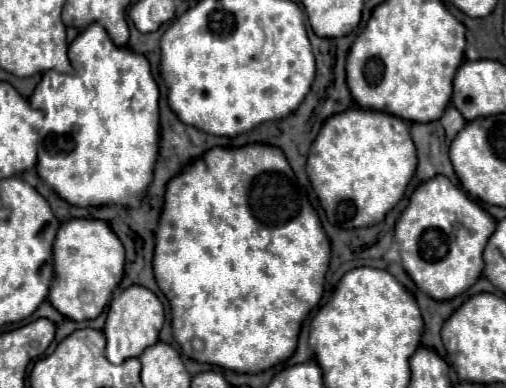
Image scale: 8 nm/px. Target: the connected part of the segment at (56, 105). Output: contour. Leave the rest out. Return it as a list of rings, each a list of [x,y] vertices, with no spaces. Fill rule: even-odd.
[[[91,24],[73,40],[69,62],[75,68],[73,76],[53,70],[45,72],[29,98],[29,104],[45,114],[45,126],[39,130],[37,144],[39,176],[73,206],[121,204],[125,208],[139,208],[153,180],[159,152],[159,88],[151,78],[149,62],[127,48],[115,48],[99,24]]]

